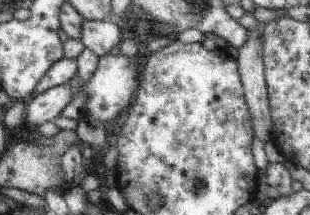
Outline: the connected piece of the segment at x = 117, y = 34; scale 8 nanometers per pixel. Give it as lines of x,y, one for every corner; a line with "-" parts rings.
108,19
103,21
83,20
81,40
97,58
114,51
122,40
121,25
113,24

